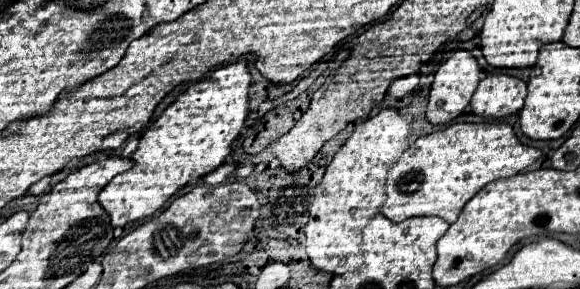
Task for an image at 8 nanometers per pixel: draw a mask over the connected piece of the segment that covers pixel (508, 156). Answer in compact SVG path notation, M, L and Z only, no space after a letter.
M453 123L437 133L419 137L403 155L401 159L389 169L387 177L387 199L381 207L381 213L399 223L409 217L419 215L437 215L449 223L455 223L463 205L487 183L503 177L513 177L527 169L531 163L535 163L541 157L541 151L535 147L523 145L515 133L513 127L507 123Z

